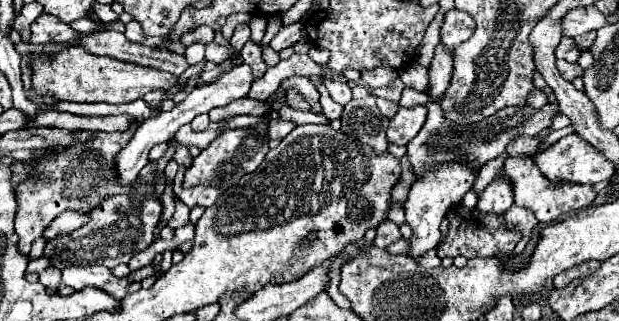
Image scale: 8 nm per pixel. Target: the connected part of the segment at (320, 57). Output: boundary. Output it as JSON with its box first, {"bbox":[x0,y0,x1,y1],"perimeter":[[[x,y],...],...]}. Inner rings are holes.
{"bbox":[307,47,331,65],"perimeter":[[[311,47],[307,55],[309,55],[315,63],[319,63],[319,65],[327,65],[327,63],[329,63],[329,57],[331,57],[331,53],[329,53],[327,49],[321,49],[321,47]]]}

